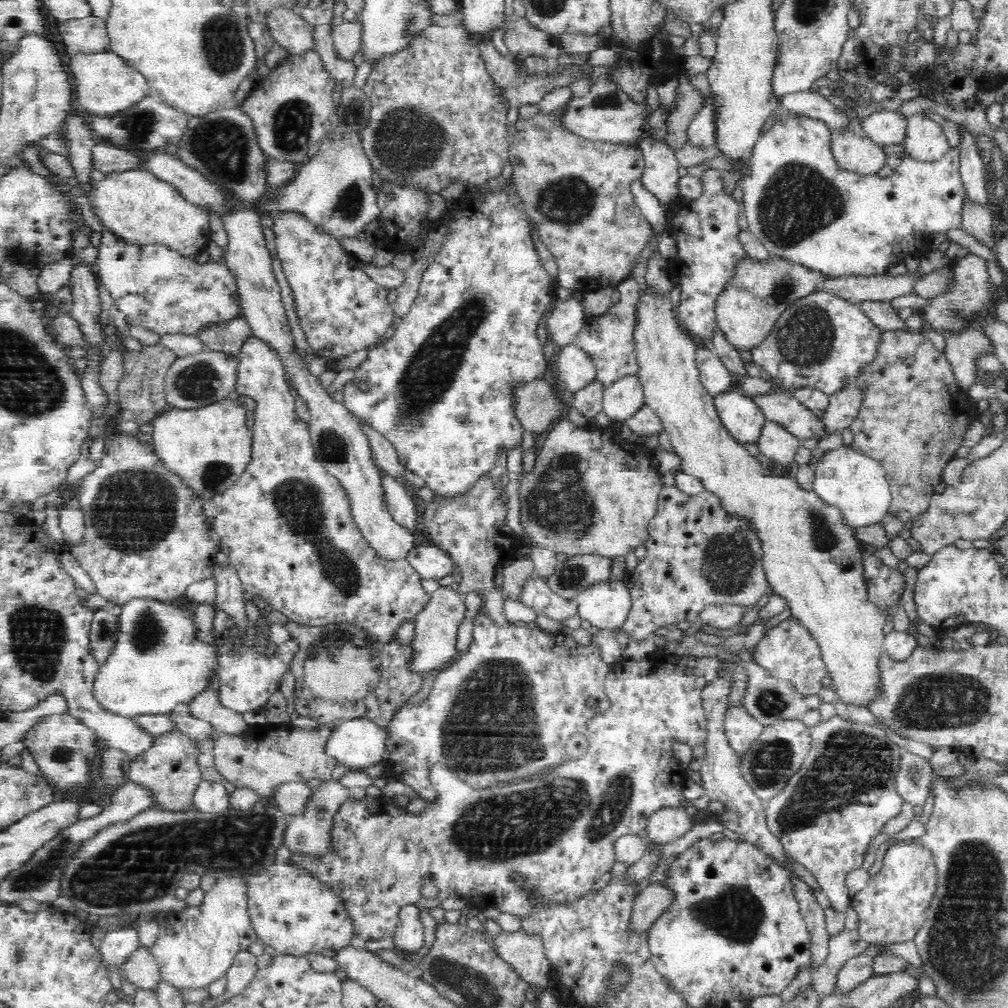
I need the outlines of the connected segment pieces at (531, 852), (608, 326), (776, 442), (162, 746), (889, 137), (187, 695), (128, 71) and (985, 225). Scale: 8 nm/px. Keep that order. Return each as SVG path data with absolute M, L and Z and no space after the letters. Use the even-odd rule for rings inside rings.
M670 656L666 664L676 664L676 670L668 670L666 672L674 672L680 680L684 676L686 680L686 698L680 696L678 692L668 694L666 692L658 692L658 690L624 690L624 660L619 660L611 664L611 670L605 676L604 682L604 695L610 701L610 706L606 711L601 711L595 714L593 718L587 723L584 734L588 741L588 748L586 753L578 759L568 759L565 763L558 764L550 770L545 772L539 777L531 780L521 780L512 784L502 784L498 787L490 787L488 790L473 790L473 788L464 787L458 775L451 770L444 768L442 765L432 765L429 770L430 783L437 791L437 798L434 802L428 802L427 806L418 814L412 814L405 810L397 810L394 806L376 805L375 798L366 796L363 800L348 799L338 806L338 810L332 815L330 828L328 829L328 842L327 850L322 854L315 855L306 851L289 851L289 862L294 868L302 869L303 872L308 873L310 876L317 878L320 882L326 883L338 896L344 901L346 911L350 913L352 922L354 923L354 931L357 941L361 944L368 941L378 941L392 937L398 924L400 924L400 907L416 906L418 908L432 906L440 906L441 902L450 896L461 896L466 902L474 902L476 904L484 904L488 906L496 906L501 912L508 912L519 917L525 917L531 910L531 902L529 902L529 894L523 892L518 888L513 881L509 880L509 874L512 871L520 871L520 873L528 877L528 881L534 885L534 894L548 897L552 902L571 901L583 894L586 894L594 884L596 878L599 878L606 872L610 871L614 865L616 855L614 852L614 842L617 838L626 834L638 835L640 830L647 828L648 818L652 817L660 809L668 807L680 807L685 802L683 794L683 786L676 784L676 780L672 780L672 772L676 772L681 767L681 764L676 764L676 757L672 744L680 742L684 746L696 748L696 746L706 746L708 740L708 722L705 714L705 707L701 699L701 693L705 690L707 685L715 681L722 681L730 685L730 692L727 695L726 708L743 708L744 698L746 697L749 684L749 671L745 665L738 666L732 662L726 662L716 658L716 656ZM432 882L438 888L436 898L425 898L420 890L424 884Z
M626 278L620 282L619 290L621 301L610 307L605 314L586 317L576 340L576 344L594 361L595 381L604 389L612 386L618 378L637 376L639 370L634 330L637 329L639 320L637 313L641 302L640 286L636 279Z
M765 421L756 444L770 462L788 464L795 462L794 457L799 450L799 442L799 438L790 434L782 425Z
M180 731L158 735L154 744L146 752L142 752L130 762L125 772L126 780L150 793L153 804L150 808L170 812L188 812L196 810L193 795L200 784L200 769L198 744Z
M884 110L862 119L856 129L885 148L892 144L903 144L907 126L907 117L903 113Z
M131 598L125 602L118 617L120 630L116 645L92 682L92 699L99 704L100 709L130 719L143 715L170 714L178 704L188 704L200 694L208 686L212 672L218 670L218 665L215 644L204 645L195 639L192 619L192 610L177 602L164 604L146 598Z
M112 50L98 51L95 53L78 53L70 55L68 62L68 72L74 78L74 96L76 104L88 110L91 114L109 117L116 112L126 110L129 106L136 104L151 91L147 88L146 79L137 70L134 70L128 63L114 54Z
M965 193L964 202L962 202L961 228L980 240L986 247L994 251L996 248L996 239L992 230L992 219L990 206L979 204L971 200Z

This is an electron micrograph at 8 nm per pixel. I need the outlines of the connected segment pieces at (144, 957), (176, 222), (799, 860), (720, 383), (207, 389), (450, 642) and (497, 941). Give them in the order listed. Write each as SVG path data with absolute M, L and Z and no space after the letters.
M139 946L120 968L122 978L137 989L156 990L162 981L158 965L148 948Z
M146 169L110 172L96 186L92 202L96 217L126 243L160 244L187 257L206 250L211 235L208 214L187 202L174 186L158 179L152 172Z
M838 715L826 722L820 721L809 730L810 750L800 770L790 776L782 791L764 802L765 821L768 830L782 843L786 856L816 878L831 907L846 912L851 898L845 883L847 874L862 868L862 861L874 838L892 818L898 816L904 804L894 791L894 777L900 768L902 749L881 729L860 725Z
M700 345L694 351L694 356L701 383L713 397L736 386L730 372L714 350L706 349Z
M209 349L200 354L177 357L169 366L163 382L166 404L172 409L186 410L228 398L228 394L235 390L237 361L236 357Z
M439 586L431 594L430 602L415 618L415 636L412 645L412 658L408 660L410 673L422 676L426 673L435 673L448 666L456 657L456 629L459 620L463 617L465 606L462 594L450 586Z
M498 932L492 940L493 951L507 962L532 990L549 986L549 970L541 941L536 935L518 932Z

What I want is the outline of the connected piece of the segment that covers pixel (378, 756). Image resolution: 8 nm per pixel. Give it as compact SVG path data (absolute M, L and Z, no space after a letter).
M368 719L348 720L334 727L327 736L324 754L348 771L362 771L383 760L387 733Z

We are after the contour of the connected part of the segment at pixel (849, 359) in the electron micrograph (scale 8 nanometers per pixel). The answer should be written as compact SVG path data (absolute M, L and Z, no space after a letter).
M814 291L786 308L769 335L751 350L751 358L769 372L780 389L791 392L808 387L831 395L858 381L876 360L882 332L849 300L836 293Z

